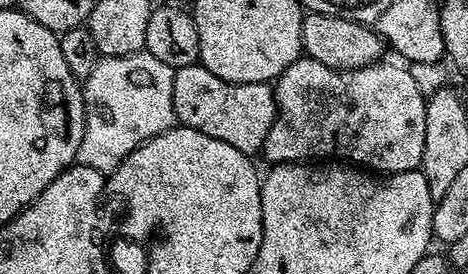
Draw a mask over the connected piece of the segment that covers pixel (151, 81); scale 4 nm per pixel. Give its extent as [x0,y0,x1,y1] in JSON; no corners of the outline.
[83,50,178,174]

